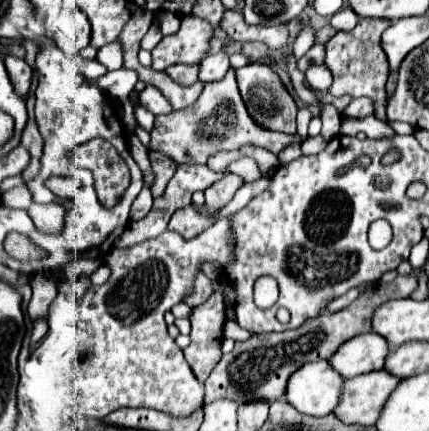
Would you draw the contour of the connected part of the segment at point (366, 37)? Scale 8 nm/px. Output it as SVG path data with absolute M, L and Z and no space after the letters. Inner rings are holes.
M363 17L355 25L355 29L347 33L337 33L327 41L327 57L325 65L333 73L333 85L329 89L331 95L351 95L351 97L371 97L375 101L375 117L385 119L385 81L389 75L389 65L385 51L381 49L381 33L391 25L391 21L377 21Z

